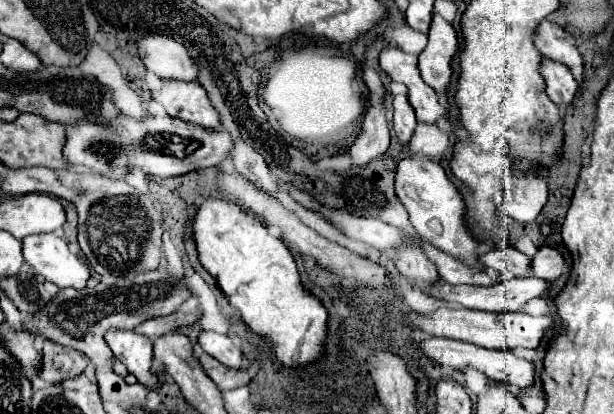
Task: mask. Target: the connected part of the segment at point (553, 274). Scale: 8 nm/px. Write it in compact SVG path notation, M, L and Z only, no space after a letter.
M540 247L540 251L532 259L532 275L546 281L556 281L562 273L564 273L562 253L554 247Z

